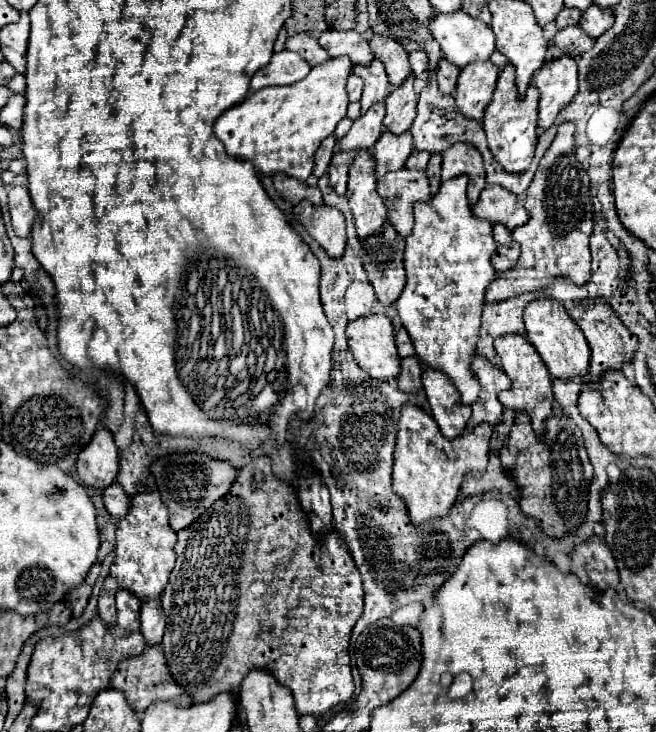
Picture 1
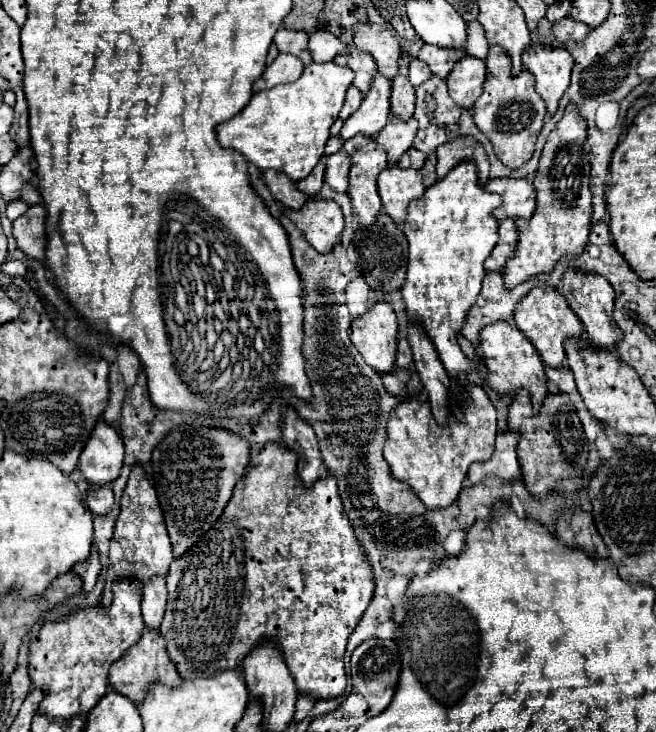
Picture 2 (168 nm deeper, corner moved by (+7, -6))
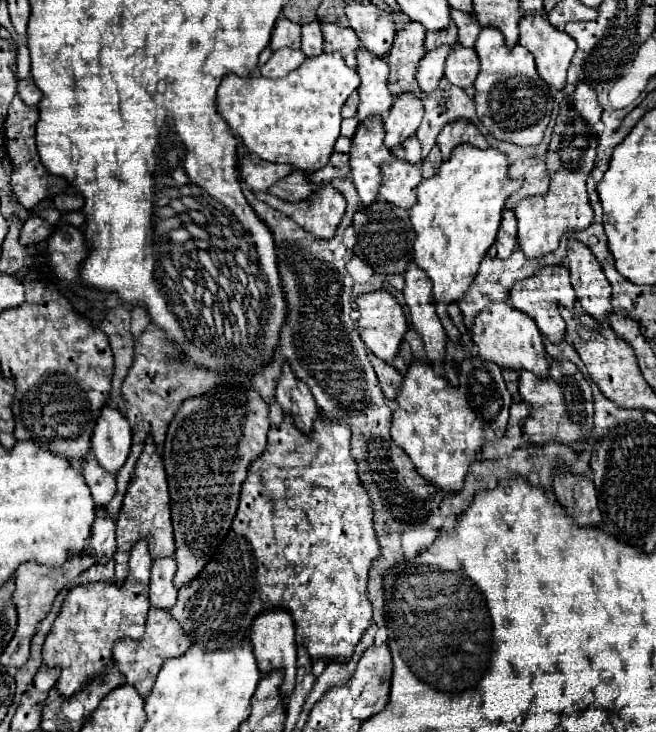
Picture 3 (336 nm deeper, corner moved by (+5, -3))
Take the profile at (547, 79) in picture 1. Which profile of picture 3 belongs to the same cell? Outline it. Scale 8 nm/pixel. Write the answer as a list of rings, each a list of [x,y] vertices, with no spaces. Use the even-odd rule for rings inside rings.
[[[524,15],[520,21],[520,41],[522,47],[526,47],[534,59],[536,59],[536,67],[538,67],[538,75],[542,79],[546,79],[546,83],[554,89],[564,89],[566,85],[566,71],[568,65],[576,53],[576,43],[570,35],[566,35],[564,31],[558,31],[556,27],[552,27],[546,19],[546,15]]]

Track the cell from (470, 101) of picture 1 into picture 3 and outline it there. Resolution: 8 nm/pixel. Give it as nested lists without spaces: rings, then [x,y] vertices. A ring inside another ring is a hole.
[[[458,45],[446,57],[446,79],[460,89],[466,89],[466,91],[472,89],[478,77],[478,71],[480,71],[480,61],[474,49]]]

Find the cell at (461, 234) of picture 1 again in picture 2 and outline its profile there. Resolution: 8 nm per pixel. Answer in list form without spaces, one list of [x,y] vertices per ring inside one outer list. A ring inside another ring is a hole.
[[[462,162],[408,206],[404,234],[410,252],[406,282],[402,286],[406,314],[424,326],[450,376],[472,370],[472,362],[460,350],[456,334],[480,294],[486,274],[484,260],[498,242],[498,220],[492,210],[500,204],[498,194],[488,192],[480,184],[476,164]]]

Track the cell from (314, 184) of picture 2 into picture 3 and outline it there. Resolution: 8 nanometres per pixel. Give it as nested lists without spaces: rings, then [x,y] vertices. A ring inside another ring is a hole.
[[[292,171],[286,179],[274,183],[274,187],[270,187],[270,193],[286,199],[286,201],[304,201],[308,199],[308,195],[312,195],[312,183],[310,183],[310,175],[304,171]]]

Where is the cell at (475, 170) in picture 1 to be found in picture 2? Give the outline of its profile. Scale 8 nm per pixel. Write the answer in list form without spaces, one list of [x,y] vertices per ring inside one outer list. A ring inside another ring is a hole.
[[[454,138],[452,142],[442,144],[438,150],[438,164],[436,164],[436,172],[438,178],[444,178],[444,174],[448,174],[456,164],[470,160],[476,162],[478,172],[480,172],[480,182],[488,182],[488,172],[490,172],[490,162],[488,156],[482,148],[482,144],[476,138]]]

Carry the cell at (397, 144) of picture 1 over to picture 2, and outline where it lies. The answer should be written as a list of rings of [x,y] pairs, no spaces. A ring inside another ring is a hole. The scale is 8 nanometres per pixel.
[[[396,116],[390,118],[390,122],[384,126],[384,130],[380,130],[380,134],[376,136],[376,142],[386,148],[390,164],[396,164],[398,158],[412,146],[416,130],[418,130],[418,126],[416,126],[414,118],[404,122]]]

